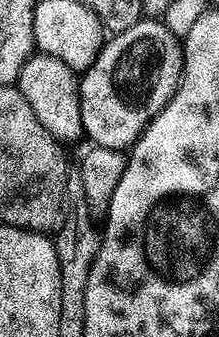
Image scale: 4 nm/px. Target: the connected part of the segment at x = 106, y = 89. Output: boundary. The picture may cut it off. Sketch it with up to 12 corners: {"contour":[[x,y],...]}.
{"contour":[[162,20],[104,40],[79,77],[86,140],[130,150],[177,91]]}

